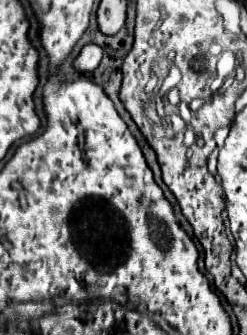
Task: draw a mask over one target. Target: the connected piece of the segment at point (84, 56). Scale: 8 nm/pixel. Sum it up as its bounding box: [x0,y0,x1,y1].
[74,43,102,71]

